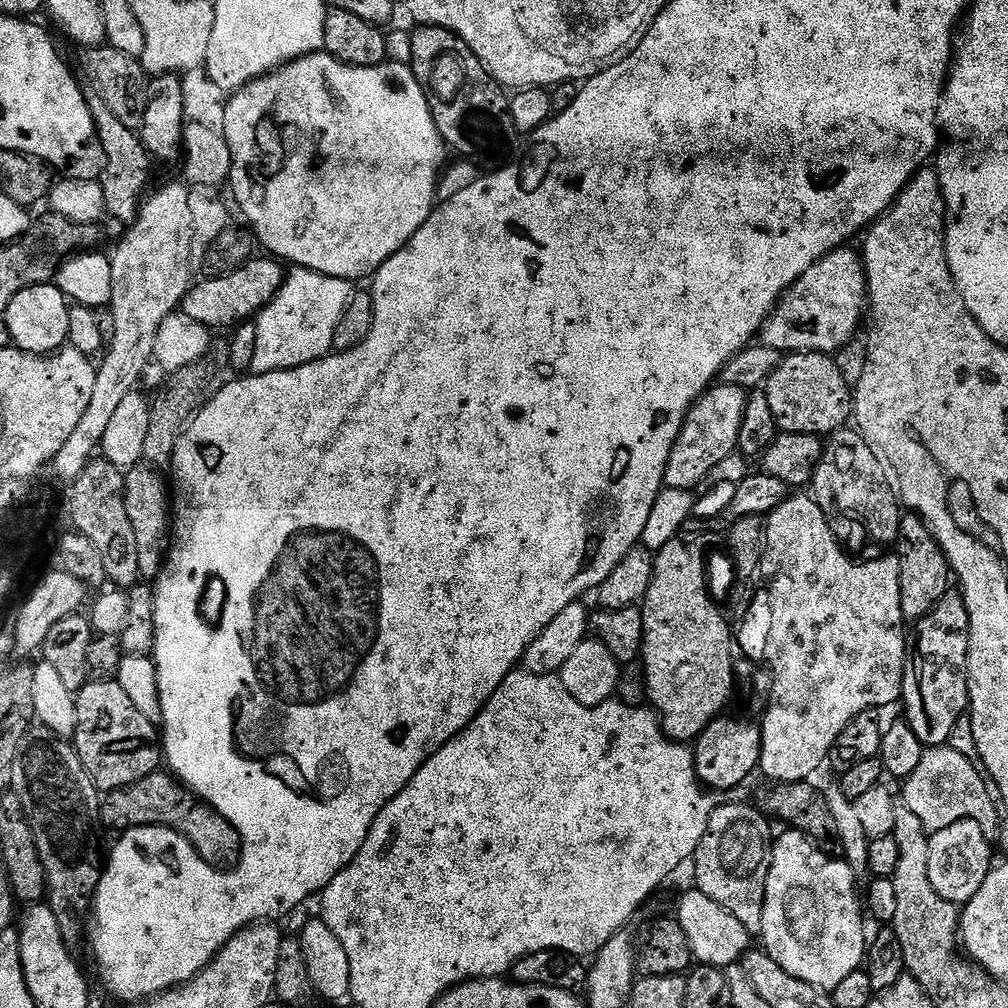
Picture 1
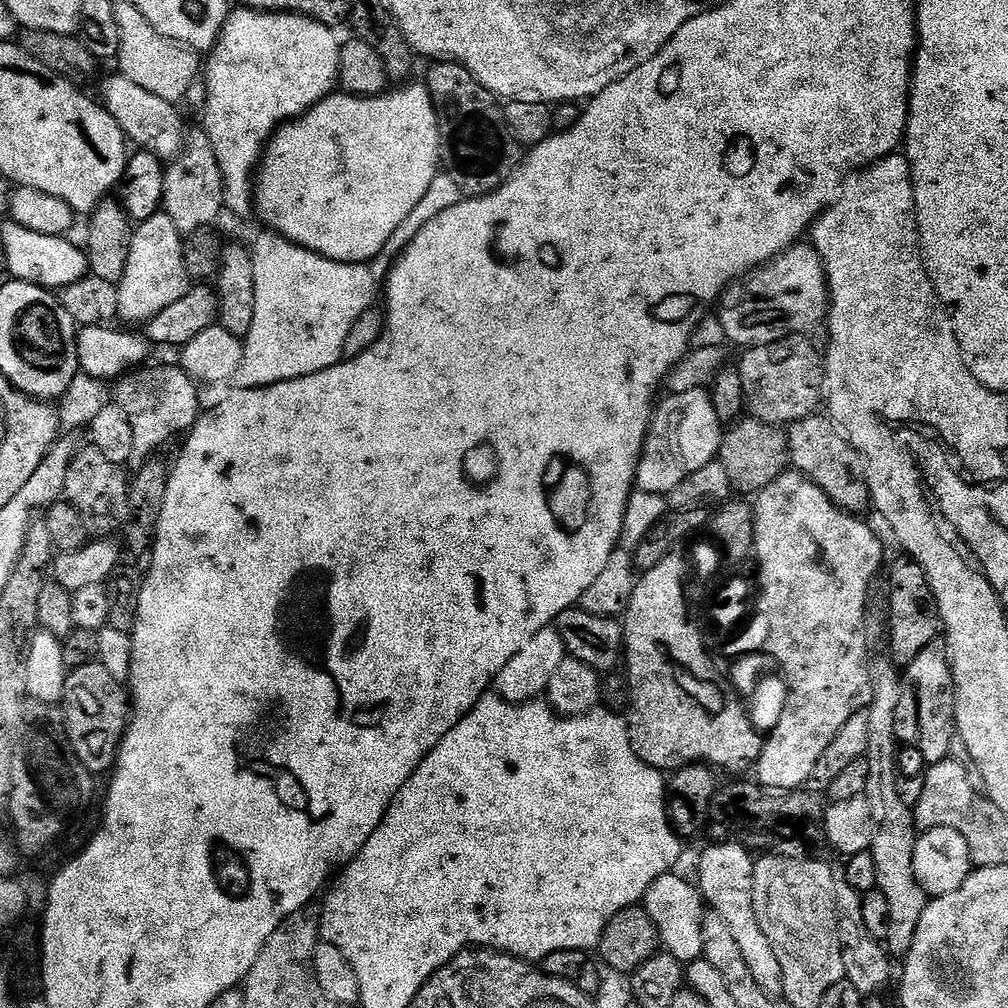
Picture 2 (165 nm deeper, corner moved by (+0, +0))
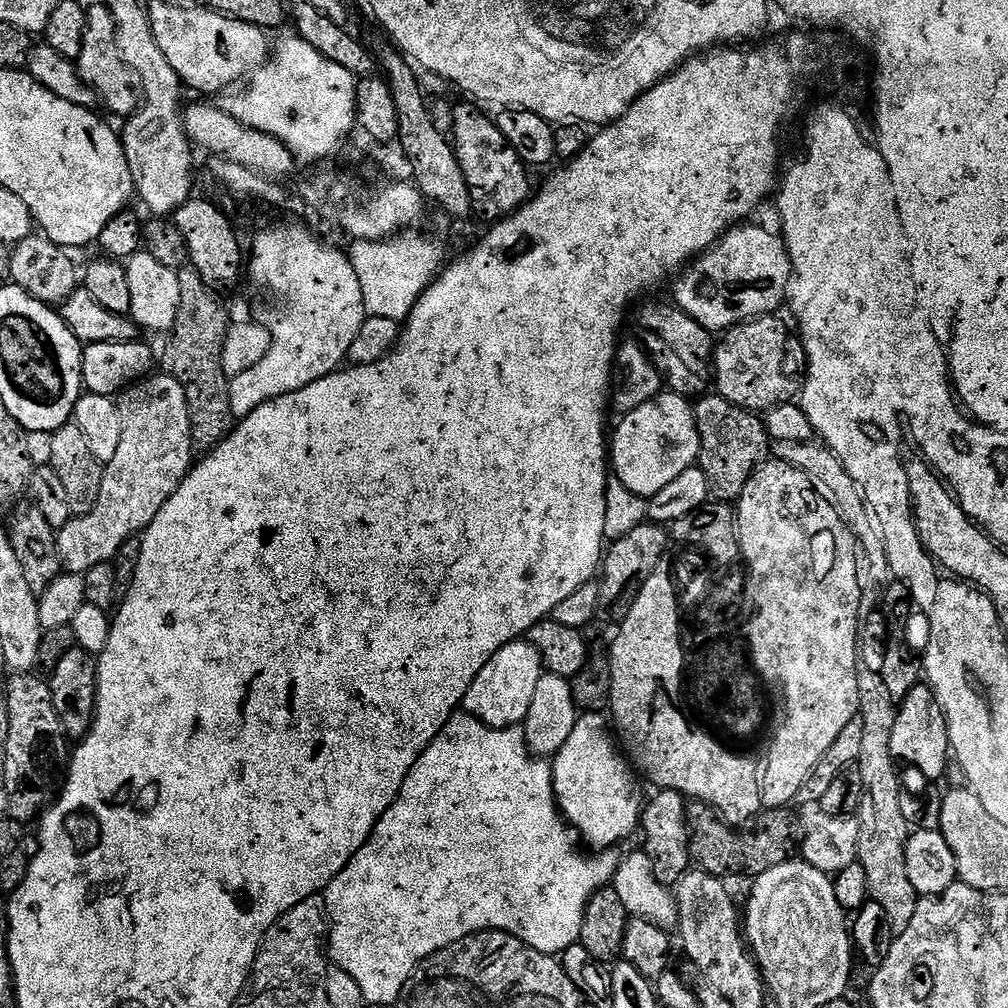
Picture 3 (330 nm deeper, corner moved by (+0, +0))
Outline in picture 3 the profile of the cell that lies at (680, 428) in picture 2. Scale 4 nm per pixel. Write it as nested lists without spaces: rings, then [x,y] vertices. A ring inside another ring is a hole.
[[[664,390],[650,402],[638,406],[638,410],[623,413],[619,419],[620,425],[617,426],[616,433],[611,433],[610,436],[610,468],[623,486],[626,486],[626,490],[651,498],[654,494],[658,494],[658,490],[670,486],[670,482],[674,482],[678,474],[682,474],[684,470],[697,463],[700,455],[700,435],[697,430],[695,409],[687,397],[671,390]]]

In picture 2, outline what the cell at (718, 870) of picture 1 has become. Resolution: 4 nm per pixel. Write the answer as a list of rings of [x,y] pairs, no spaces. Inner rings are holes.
[[[739,842],[728,844],[712,844],[700,856],[700,880],[698,891],[707,907],[726,922],[730,935],[736,940],[738,950],[742,950],[742,959],[750,966],[750,974],[758,986],[769,996],[779,997],[784,991],[782,966],[778,963],[778,954],[774,954],[774,946],[770,946],[770,938],[766,938],[766,930],[762,930],[762,922],[758,922],[758,914],[754,910],[754,870],[756,860],[753,853]]]

